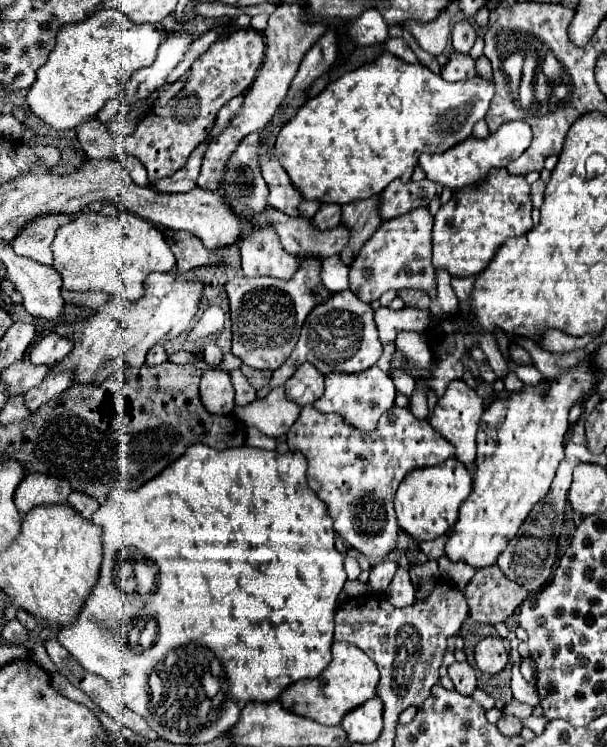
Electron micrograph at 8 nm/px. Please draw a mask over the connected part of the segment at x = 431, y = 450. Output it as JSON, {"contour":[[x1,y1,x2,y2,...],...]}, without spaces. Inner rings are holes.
{"contour":[[303,406,297,422,287,432,289,450,299,450,307,458,307,482,311,490,329,506,329,516,333,518,335,532,355,550,363,552,369,558,381,558,397,546,397,516,393,510,393,496,397,486,415,468,435,466,451,456,455,456,455,446,447,442,433,426,421,418,415,418,409,408,393,406,379,418,379,426,371,434,359,434,355,428,347,426,335,414,319,414,313,406]]}

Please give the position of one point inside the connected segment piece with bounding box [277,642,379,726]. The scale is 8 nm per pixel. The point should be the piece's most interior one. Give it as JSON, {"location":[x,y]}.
{"location":[350,679]}

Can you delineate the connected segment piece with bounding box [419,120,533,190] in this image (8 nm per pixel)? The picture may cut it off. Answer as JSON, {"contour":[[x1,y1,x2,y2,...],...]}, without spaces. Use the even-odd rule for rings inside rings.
{"contour":[[509,120,509,122,503,122,495,132,489,132,487,138,469,136,467,140,449,148,447,152,421,154,419,164,431,182,441,182,443,186,447,186,451,190,461,190,465,186,481,182,491,168,503,168,511,160,519,158,529,148,531,140,533,140,533,134,531,134,531,126,527,122]]}

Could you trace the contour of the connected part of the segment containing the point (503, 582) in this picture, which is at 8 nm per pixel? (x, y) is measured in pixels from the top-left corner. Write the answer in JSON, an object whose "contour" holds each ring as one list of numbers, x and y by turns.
{"contour":[[491,564,475,572,473,580,465,586,465,598,469,604,469,616,473,620,483,624,497,624,497,622,505,622,515,612,515,608,527,598,527,590,525,586,509,580,497,564]]}

